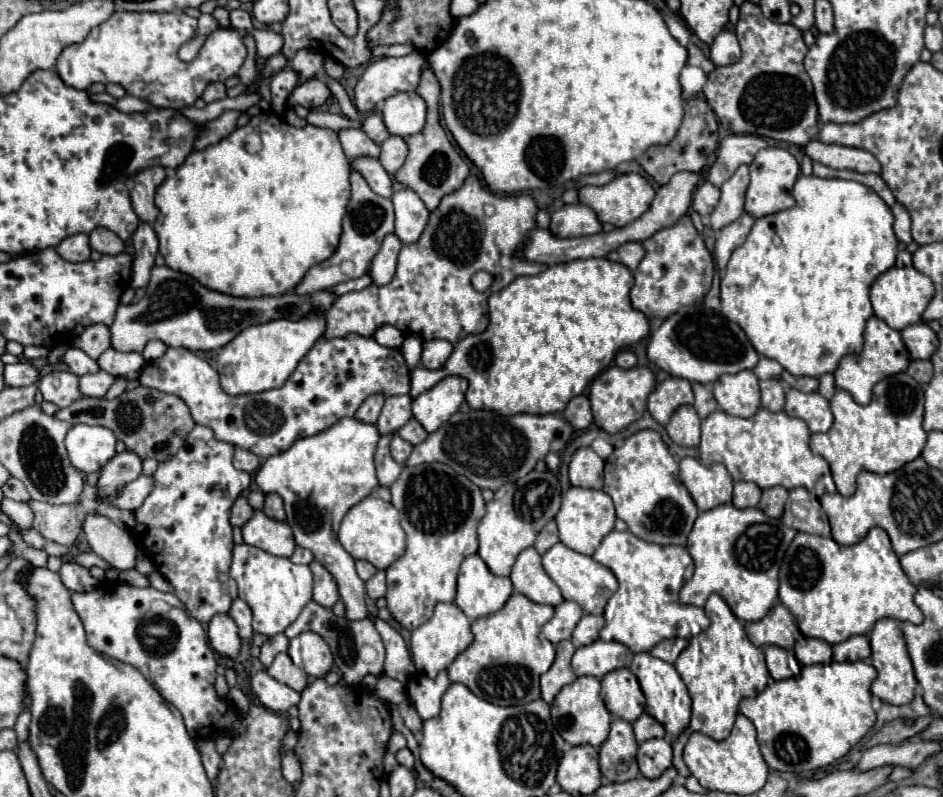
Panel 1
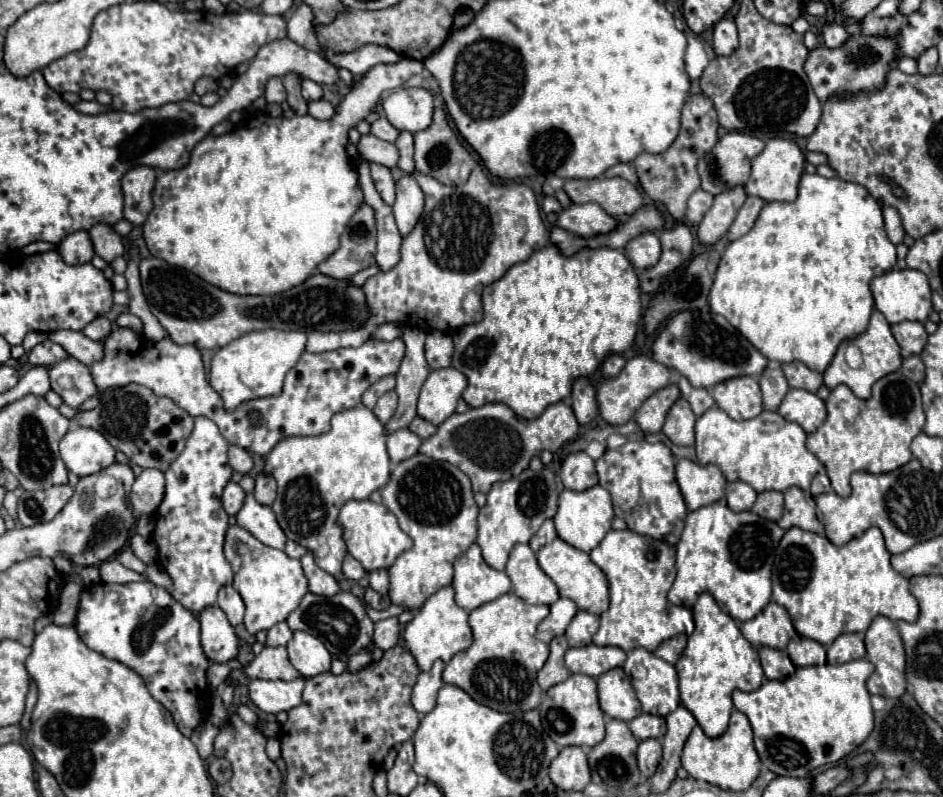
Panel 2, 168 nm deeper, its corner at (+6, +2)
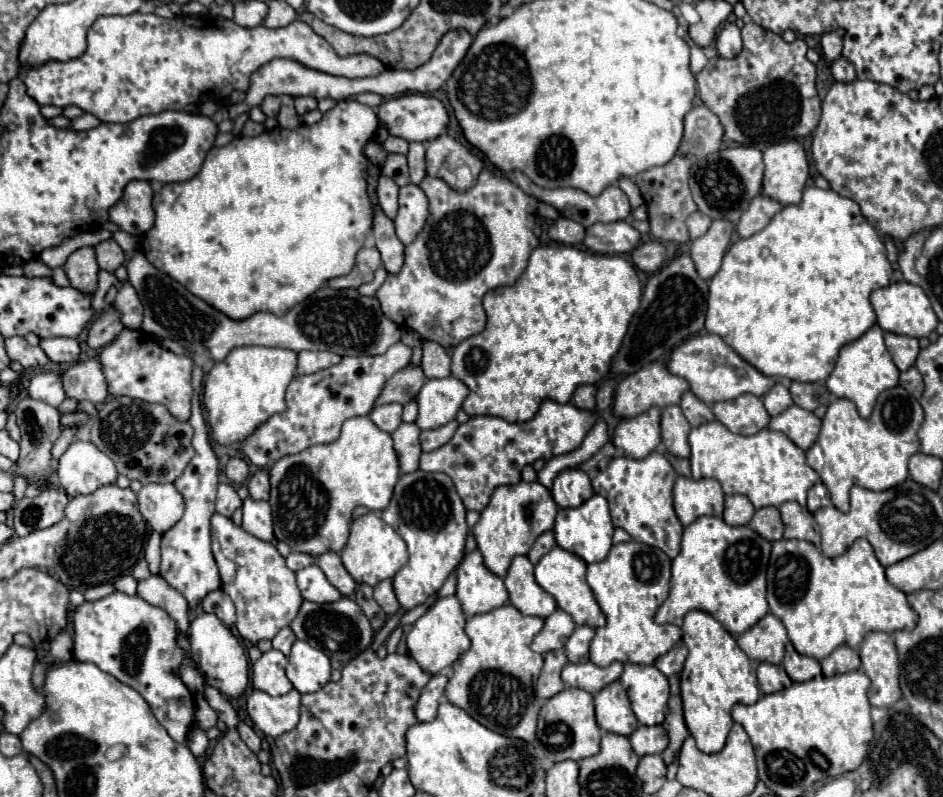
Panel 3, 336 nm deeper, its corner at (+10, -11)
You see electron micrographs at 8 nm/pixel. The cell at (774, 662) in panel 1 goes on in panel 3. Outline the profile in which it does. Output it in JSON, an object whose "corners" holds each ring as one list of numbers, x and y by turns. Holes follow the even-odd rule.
{"corners":[[759,664,757,666,757,680,759,680,759,688,763,694,779,692,781,688,787,688,791,684,787,672,775,664]]}

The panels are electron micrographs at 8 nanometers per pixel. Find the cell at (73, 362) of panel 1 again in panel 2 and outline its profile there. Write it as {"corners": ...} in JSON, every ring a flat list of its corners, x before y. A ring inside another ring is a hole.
{"corners":[[45,339,45,341,41,341,39,345,35,345,35,347,29,351,27,357,29,357,29,363,33,363,33,365,51,367,51,365,63,361,63,359,67,357,67,351,65,351,61,345]]}

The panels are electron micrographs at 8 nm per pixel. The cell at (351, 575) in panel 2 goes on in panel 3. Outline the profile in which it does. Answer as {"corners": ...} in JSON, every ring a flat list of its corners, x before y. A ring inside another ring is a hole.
{"corners":[[325,552,317,558,319,568,323,570,323,574,327,576,327,580,343,594,343,596,351,596,357,588,357,582,349,576,349,572,345,570,339,554,335,552]]}

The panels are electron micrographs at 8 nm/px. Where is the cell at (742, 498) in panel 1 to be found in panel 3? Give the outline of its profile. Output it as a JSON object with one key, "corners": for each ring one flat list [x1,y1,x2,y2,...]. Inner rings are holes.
{"corners":[[735,494,735,496,725,496,725,514,723,520,731,526,743,526,751,520,755,508,747,496]]}

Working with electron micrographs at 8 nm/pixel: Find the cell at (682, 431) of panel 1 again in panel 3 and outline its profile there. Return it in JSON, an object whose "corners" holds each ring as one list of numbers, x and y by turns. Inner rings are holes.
{"corners":[[667,406,661,412,661,440,665,448,679,458,689,458,689,436,691,424,683,416,679,406]]}

